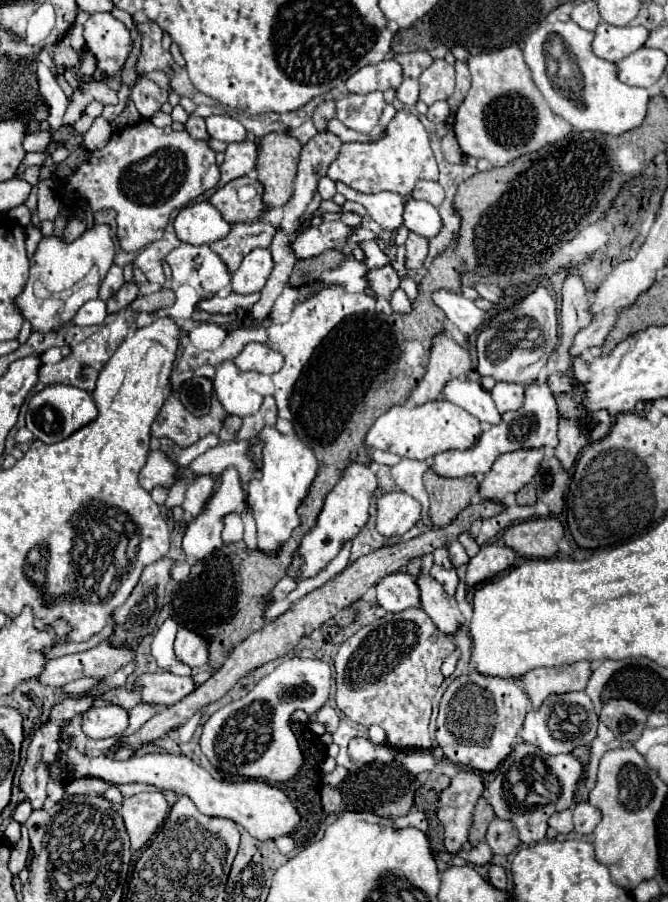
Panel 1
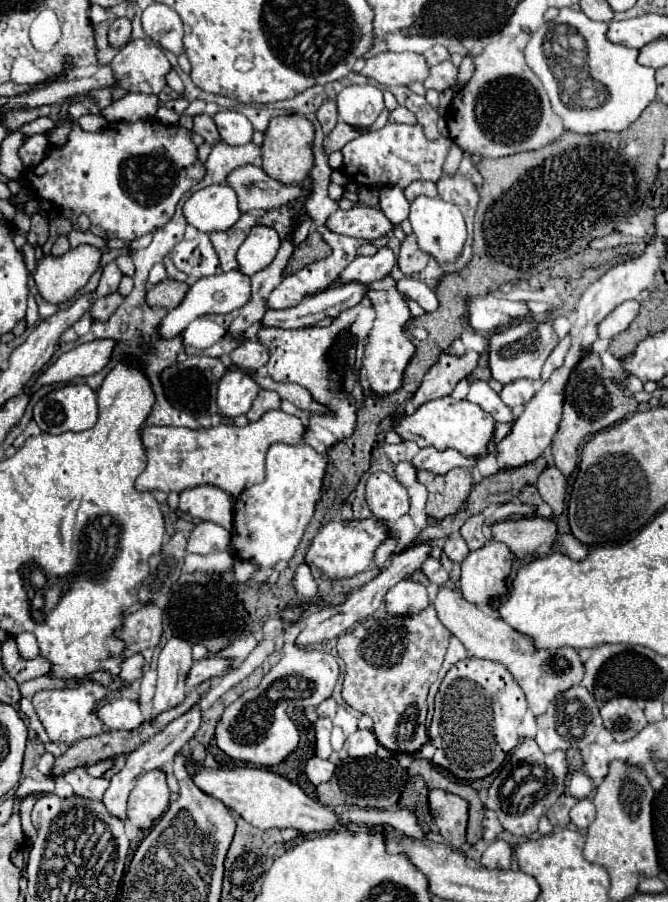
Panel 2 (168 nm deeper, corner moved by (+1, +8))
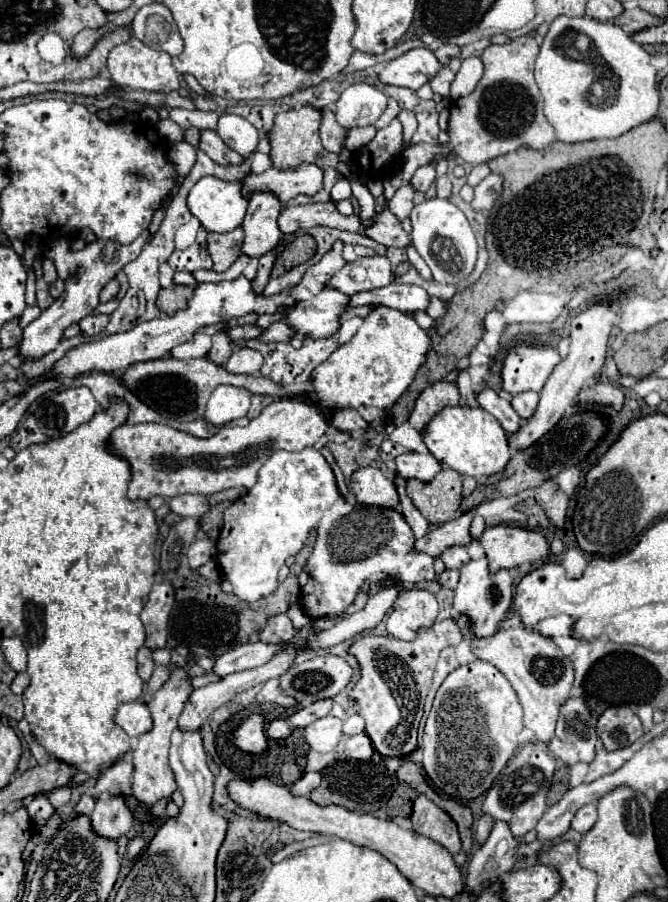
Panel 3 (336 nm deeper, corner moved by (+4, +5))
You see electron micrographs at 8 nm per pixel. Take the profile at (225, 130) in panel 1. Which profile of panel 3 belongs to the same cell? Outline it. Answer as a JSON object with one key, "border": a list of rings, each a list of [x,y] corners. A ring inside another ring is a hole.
{"border":[[[222,114],[218,120],[220,138],[240,156],[250,156],[258,144],[258,130],[242,116]]]}

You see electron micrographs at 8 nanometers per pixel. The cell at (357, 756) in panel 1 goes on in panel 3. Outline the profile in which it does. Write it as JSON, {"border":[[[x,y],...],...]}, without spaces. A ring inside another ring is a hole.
{"border":[[[364,732],[354,734],[346,740],[346,756],[352,760],[370,760],[372,752],[374,752],[372,742]]]}

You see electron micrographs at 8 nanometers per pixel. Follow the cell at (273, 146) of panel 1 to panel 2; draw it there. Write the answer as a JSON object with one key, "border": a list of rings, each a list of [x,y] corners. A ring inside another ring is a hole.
{"border":[[[279,115],[269,121],[265,131],[265,141],[261,147],[263,157],[263,171],[279,183],[301,183],[307,179],[311,165],[313,165],[313,123],[303,115]]]}

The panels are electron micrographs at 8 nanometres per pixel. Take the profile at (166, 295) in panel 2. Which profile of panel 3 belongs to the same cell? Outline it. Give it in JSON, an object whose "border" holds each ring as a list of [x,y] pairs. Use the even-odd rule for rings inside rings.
{"border":[[[170,286],[170,288],[162,288],[158,294],[158,308],[162,312],[166,312],[168,316],[176,314],[178,310],[182,310],[184,306],[188,306],[188,300],[192,298],[194,288],[190,286]]]}

